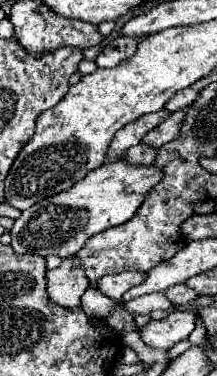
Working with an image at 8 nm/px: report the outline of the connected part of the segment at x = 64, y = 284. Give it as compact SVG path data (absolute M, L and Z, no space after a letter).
M75 256L63 260L63 264L55 270L47 272L47 294L51 302L57 302L65 308L79 308L81 296L89 288L89 280L85 278L85 270Z

